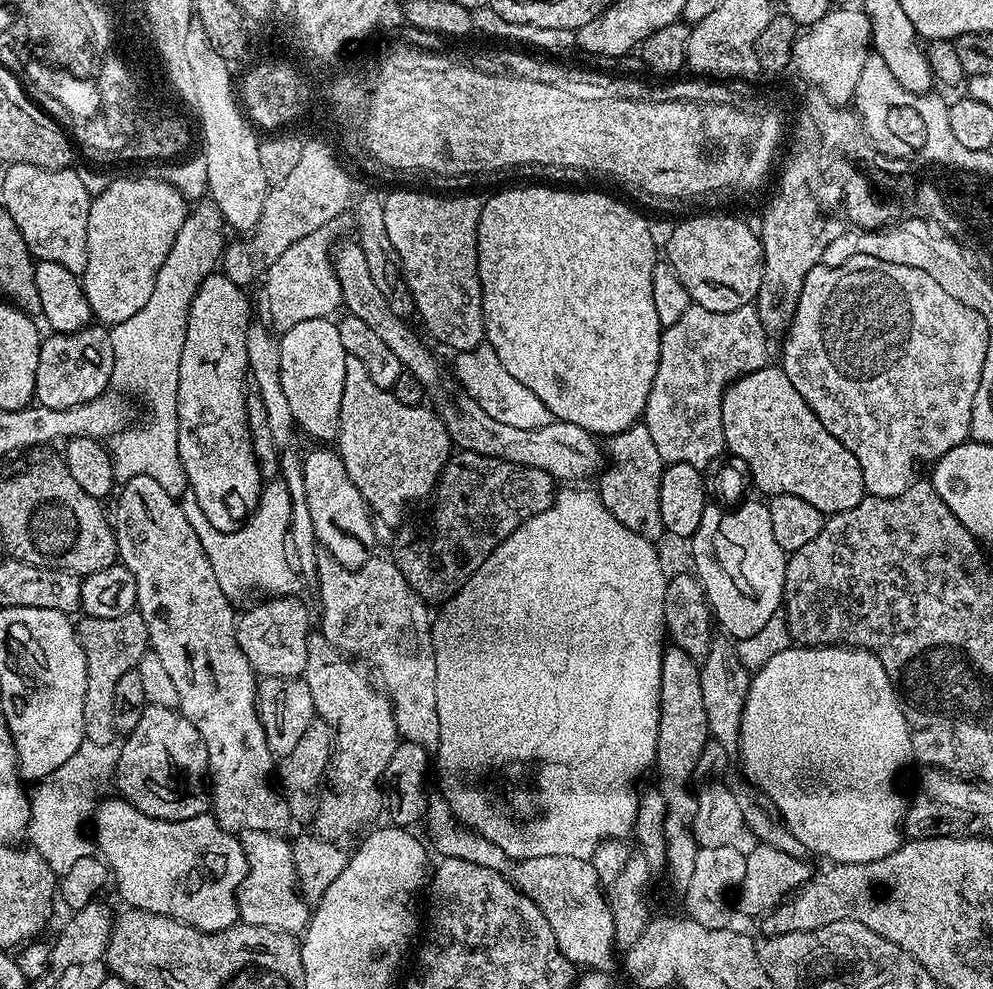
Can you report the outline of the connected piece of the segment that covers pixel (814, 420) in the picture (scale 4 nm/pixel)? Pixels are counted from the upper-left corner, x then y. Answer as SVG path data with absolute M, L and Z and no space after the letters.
M766 366L757 372L747 372L746 375L738 380L733 380L728 391L724 394L722 402L722 422L724 423L724 443L727 451L744 464L748 470L748 474L753 485L756 484L765 492L765 497L781 496L782 494L794 494L794 498L803 498L805 502L810 502L810 506L814 506L825 514L841 512L842 510L850 510L854 506L858 506L858 502L863 500L866 493L864 483L862 482L862 466L858 466L858 458L854 458L854 454L850 454L850 450L846 450L846 446L842 446L842 442L838 442L838 438L834 438L834 434L827 432L822 426L822 422L818 422L818 418L810 410L810 406L802 398L802 394L798 394L798 390L794 390L794 386L790 382L790 378L786 378L783 367Z

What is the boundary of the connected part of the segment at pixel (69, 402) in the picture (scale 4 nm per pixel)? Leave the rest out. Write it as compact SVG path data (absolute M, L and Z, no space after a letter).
M87 326L77 332L53 331L49 335L41 339L38 354L34 400L39 407L66 410L82 406L109 391L114 370L114 346L110 346L110 331L107 327Z

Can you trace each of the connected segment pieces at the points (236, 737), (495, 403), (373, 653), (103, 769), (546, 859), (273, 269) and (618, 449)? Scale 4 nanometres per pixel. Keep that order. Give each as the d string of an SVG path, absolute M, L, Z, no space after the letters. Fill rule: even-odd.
M139 476L123 481L115 493L115 500L116 555L119 563L134 574L136 608L146 622L151 651L162 658L178 690L178 710L198 730L206 746L211 811L217 822L233 834L246 830L287 833L290 825L288 807L284 797L274 787L274 757L268 748L260 715L256 712L258 676L238 646L238 612L232 609L235 608L233 601L228 599L222 586L218 586L214 566L210 566L210 558L206 558L202 542L198 542L198 534L194 534L194 526L186 522L186 514L177 497L166 494L154 478Z
M481 346L474 350L455 353L456 376L465 393L472 397L490 418L498 418L498 422L506 422L506 426L518 426L519 428L541 428L552 423L554 417L552 411L544 405L542 398L534 394L534 390L526 390L502 362L498 362L498 354L487 346Z
M324 554L316 562L316 580L320 584L320 624L326 642L349 658L363 662L376 671L374 680L392 704L396 723L396 735L401 741L409 740L435 750L440 746L440 727L438 726L438 670L432 645L432 629L429 605L408 584L399 563L393 560L373 558L360 568L347 568L338 563L333 556Z
M84 740L58 770L45 777L35 787L38 789L31 791L26 838L58 878L64 876L79 858L93 853L93 841L89 835L87 838L82 834L82 828L96 808L98 795L94 786L115 775L118 756L119 747L115 743Z
M543 856L517 860L511 866L512 883L522 895L536 903L542 914L546 914L560 952L573 965L582 965L582 968L607 967L616 950L613 915L592 861L569 856Z
M325 227L299 238L282 256L266 269L264 308L273 329L287 330L314 318L328 318L342 304L342 290L332 268L334 239L332 228ZM268 276L268 278L267 278ZM267 278L267 279L266 279ZM276 327L276 328L275 328Z
M638 422L606 440L607 467L600 473L598 498L626 526L626 530L634 530L638 538L646 538L653 542L665 539L662 522L662 506L658 506L658 490L660 478L657 475L660 455L654 446L654 438L650 438L650 430L643 422Z

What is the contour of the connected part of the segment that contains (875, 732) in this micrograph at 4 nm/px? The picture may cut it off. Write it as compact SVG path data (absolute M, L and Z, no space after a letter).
M793 646L782 650L782 654L774 654L770 662L755 669L741 720L739 759L744 760L743 777L773 800L785 826L809 853L817 852L832 864L865 864L894 854L894 850L898 850L902 843L902 825L906 811L906 796L896 789L896 775L899 774L900 767L904 763L909 763L911 754L910 730L904 712L900 708L900 699L892 688L882 662L878 662L873 652L867 652L865 648L843 646L831 648Z

